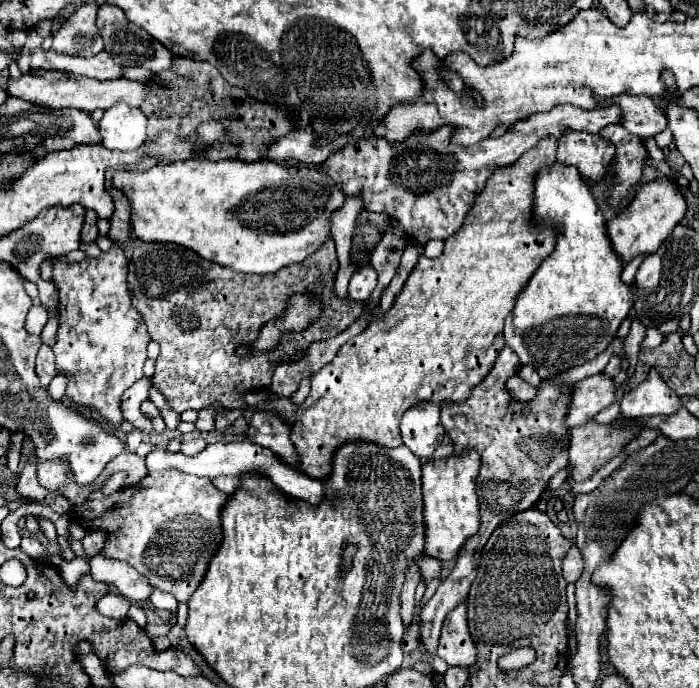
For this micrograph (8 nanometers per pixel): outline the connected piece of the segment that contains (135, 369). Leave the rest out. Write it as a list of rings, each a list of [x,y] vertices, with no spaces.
[[[114,245],[108,253],[100,259],[84,259],[80,263],[70,263],[66,257],[46,257],[52,263],[52,281],[60,295],[60,329],[56,337],[54,355],[56,355],[56,369],[66,375],[68,387],[66,395],[76,407],[90,407],[98,411],[110,425],[120,427],[122,411],[120,411],[120,397],[122,393],[132,387],[138,379],[144,377],[144,361],[146,361],[146,347],[150,343],[150,335],[140,313],[132,307],[126,273],[128,273],[128,257],[124,249]]]

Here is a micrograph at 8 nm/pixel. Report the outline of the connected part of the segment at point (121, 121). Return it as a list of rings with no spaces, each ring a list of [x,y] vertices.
[[[118,103],[104,111],[98,129],[106,149],[134,151],[146,139],[146,115],[136,107]]]

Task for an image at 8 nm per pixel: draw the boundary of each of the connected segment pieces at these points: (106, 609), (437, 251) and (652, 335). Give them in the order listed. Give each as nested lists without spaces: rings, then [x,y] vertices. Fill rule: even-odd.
[[[106,595],[98,603],[100,613],[114,617],[114,619],[124,619],[128,613],[128,607],[130,607],[130,601],[126,601],[124,597],[118,597],[118,595]]]
[[[430,240],[424,246],[423,254],[430,259],[435,259],[441,255],[443,247],[444,242],[442,240]]]
[[[649,327],[646,332],[645,339],[642,342],[642,348],[655,348],[659,346],[665,339],[665,336],[654,329],[654,327]]]

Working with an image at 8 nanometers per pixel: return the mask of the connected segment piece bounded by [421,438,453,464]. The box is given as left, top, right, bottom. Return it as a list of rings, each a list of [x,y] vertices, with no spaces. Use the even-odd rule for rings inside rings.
[[[446,438],[443,442],[438,446],[433,455],[429,458],[422,458],[421,462],[424,464],[430,460],[434,459],[446,459],[453,454],[453,445],[451,441]]]

